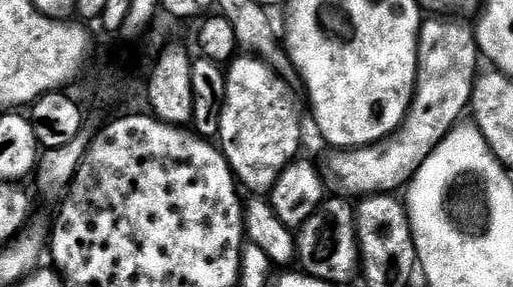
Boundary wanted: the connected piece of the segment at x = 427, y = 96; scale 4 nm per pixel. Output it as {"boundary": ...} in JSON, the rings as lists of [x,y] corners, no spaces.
{"boundary":[[[429,16],[422,21],[422,26],[420,30],[420,36],[417,38],[417,68],[416,68],[416,88],[413,94],[413,102],[409,105],[409,110],[405,116],[404,121],[402,122],[400,128],[386,138],[384,142],[375,142],[372,146],[359,146],[353,149],[350,149],[343,158],[339,159],[337,162],[337,170],[341,173],[341,178],[345,181],[345,190],[344,193],[349,196],[368,196],[376,192],[393,192],[396,191],[395,188],[401,187],[408,183],[409,175],[413,173],[418,167],[421,166],[423,160],[430,155],[438,144],[446,137],[450,130],[456,125],[457,119],[465,109],[468,109],[468,99],[469,96],[473,93],[473,80],[477,75],[477,58],[479,62],[479,51],[477,48],[476,33],[474,29],[469,25],[469,27],[463,22],[455,22],[449,19],[449,16]]]}

